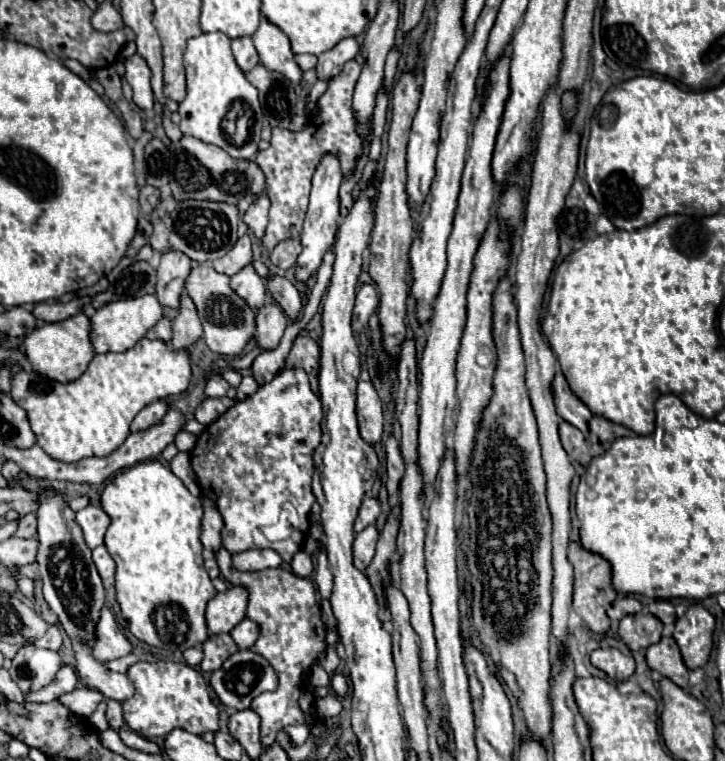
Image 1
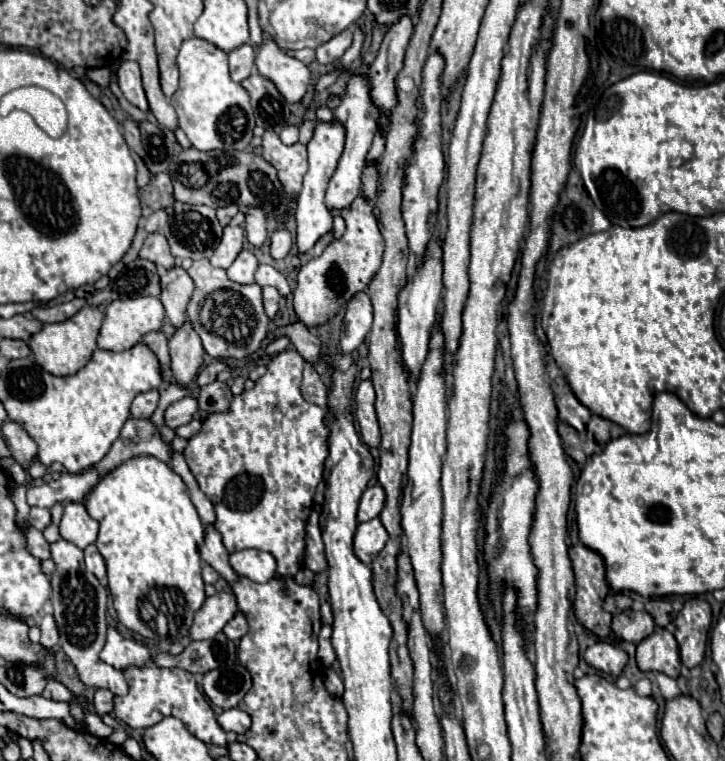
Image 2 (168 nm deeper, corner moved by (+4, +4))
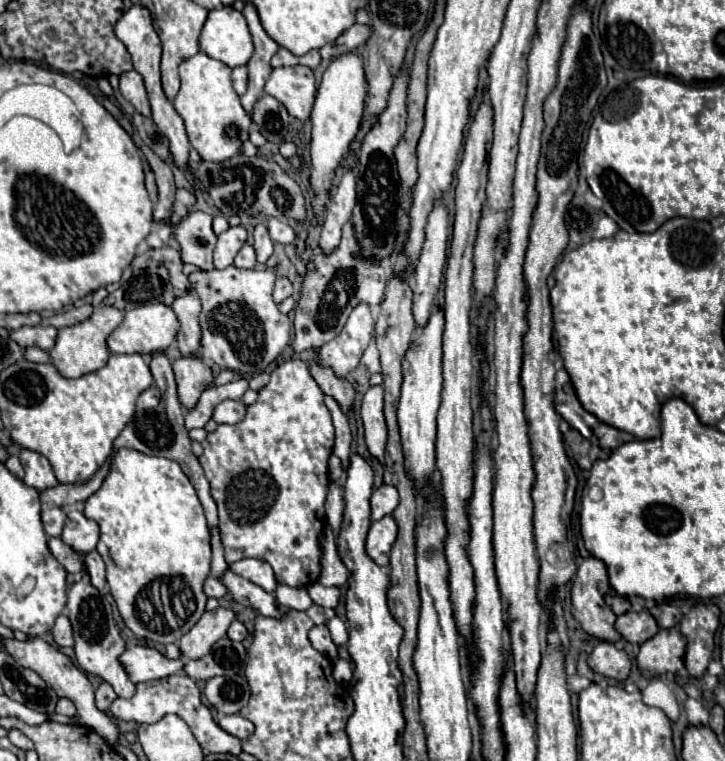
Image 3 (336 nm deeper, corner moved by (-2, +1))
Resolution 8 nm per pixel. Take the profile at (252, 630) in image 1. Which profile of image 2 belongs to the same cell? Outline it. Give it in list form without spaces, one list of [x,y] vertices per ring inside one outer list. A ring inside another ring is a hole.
[[[241,612],[235,614],[223,628],[223,632],[225,632],[225,636],[229,636],[229,640],[243,638],[247,634],[247,630],[249,630],[249,626],[247,626],[247,620],[245,620],[245,616]]]

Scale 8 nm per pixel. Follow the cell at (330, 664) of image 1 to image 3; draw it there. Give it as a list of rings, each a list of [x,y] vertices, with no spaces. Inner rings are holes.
[[[315,625],[315,627],[309,631],[309,641],[311,641],[311,645],[313,645],[321,655],[327,655],[329,661],[335,661],[335,659],[337,659],[337,647],[335,647],[333,641],[331,641],[331,635],[329,635],[327,625]]]

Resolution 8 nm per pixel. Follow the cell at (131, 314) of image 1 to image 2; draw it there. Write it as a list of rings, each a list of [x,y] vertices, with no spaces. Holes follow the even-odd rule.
[[[135,296],[135,298],[115,300],[105,306],[105,320],[97,336],[97,346],[103,350],[111,350],[111,352],[129,350],[141,340],[141,336],[145,336],[147,332],[159,330],[163,318],[165,318],[163,304],[155,296]]]

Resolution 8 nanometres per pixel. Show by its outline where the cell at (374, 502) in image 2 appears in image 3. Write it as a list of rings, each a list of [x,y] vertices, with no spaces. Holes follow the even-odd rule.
[[[383,483],[371,495],[371,519],[377,521],[377,519],[381,519],[385,515],[391,515],[397,505],[399,505],[399,495],[397,495],[395,487]]]

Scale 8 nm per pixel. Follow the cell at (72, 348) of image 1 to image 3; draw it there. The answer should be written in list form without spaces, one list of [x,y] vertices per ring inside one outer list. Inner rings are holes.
[[[103,307],[97,309],[87,321],[77,323],[73,327],[63,327],[59,329],[57,335],[57,343],[51,349],[51,361],[53,365],[59,369],[61,375],[65,377],[83,377],[87,373],[93,373],[97,369],[101,369],[107,359],[109,359],[109,349],[107,349],[107,335],[119,327],[123,321],[123,313],[115,307]]]

